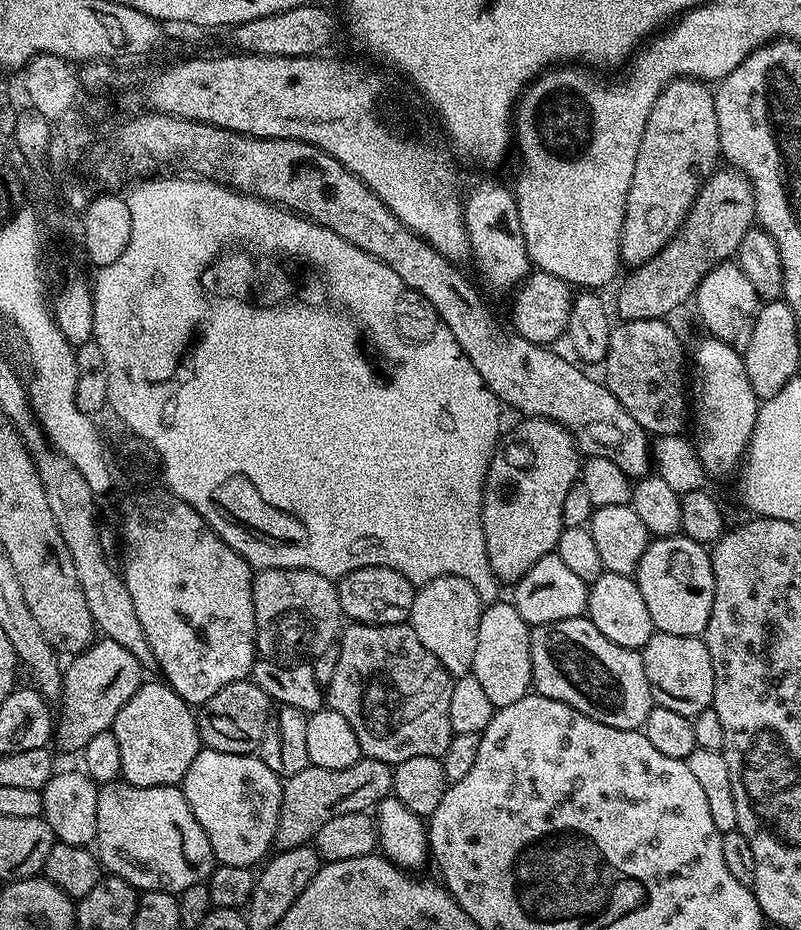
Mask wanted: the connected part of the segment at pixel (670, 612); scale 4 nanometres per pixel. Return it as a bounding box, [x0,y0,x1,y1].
[634,534,714,637]

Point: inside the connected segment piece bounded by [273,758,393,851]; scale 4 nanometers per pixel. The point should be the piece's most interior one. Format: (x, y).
(310, 798)

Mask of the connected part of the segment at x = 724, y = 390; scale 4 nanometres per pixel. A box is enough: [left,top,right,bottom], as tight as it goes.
[694,338,760,476]

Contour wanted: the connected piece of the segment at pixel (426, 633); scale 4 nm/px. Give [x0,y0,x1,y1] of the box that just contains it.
[410,576,482,678]

